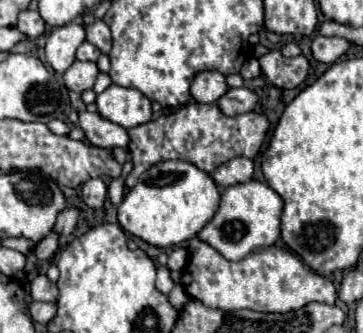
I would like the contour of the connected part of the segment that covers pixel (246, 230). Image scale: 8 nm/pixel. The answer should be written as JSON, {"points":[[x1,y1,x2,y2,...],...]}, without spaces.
{"points":[[247,180,225,188,215,216,203,226,197,238,217,248,217,252,221,252,227,260,241,260,253,250,259,250,263,246,273,246,279,240,281,210,283,210,283,200,269,184,259,180]]}

